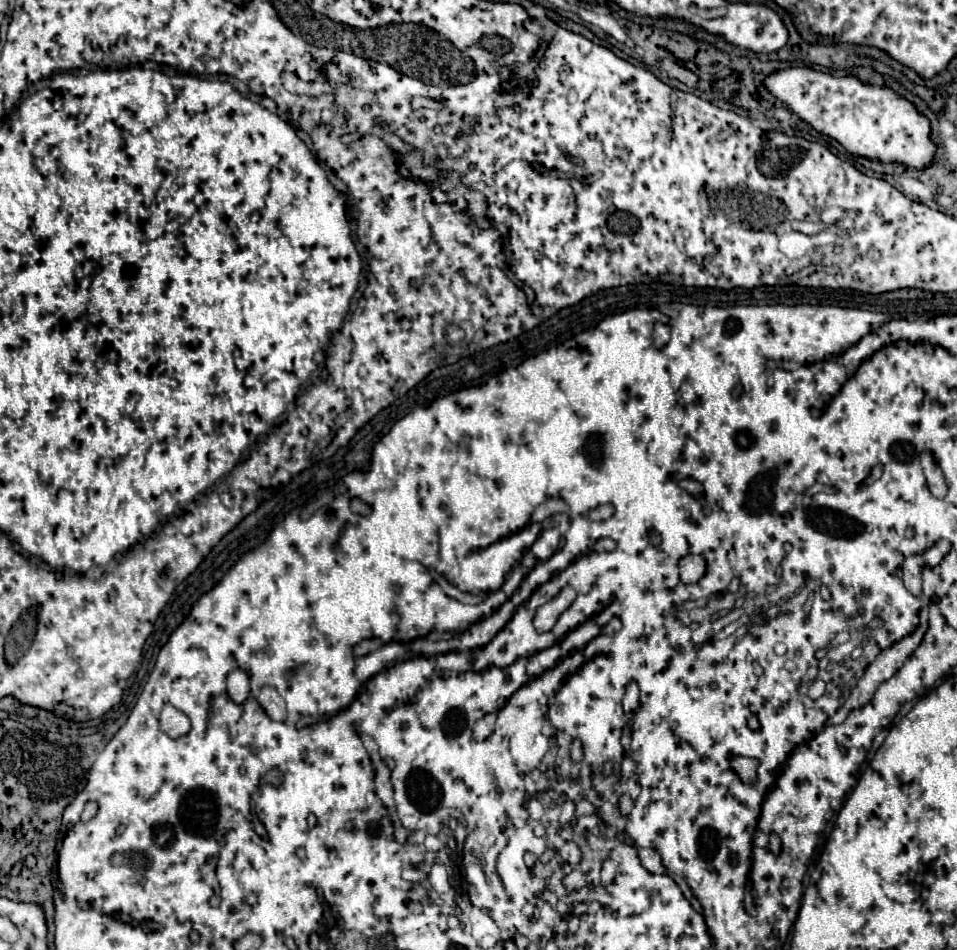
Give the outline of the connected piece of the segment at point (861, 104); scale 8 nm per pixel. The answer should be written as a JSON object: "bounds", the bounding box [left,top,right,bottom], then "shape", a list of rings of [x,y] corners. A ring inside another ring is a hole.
{"bounds":[765,68,935,168],"shape":[[[811,68],[779,70],[765,78],[765,86],[801,120],[809,122],[817,132],[835,138],[851,154],[881,162],[899,162],[911,168],[925,168],[935,156],[935,144],[929,138],[929,120],[889,88],[865,86],[853,76],[837,78]]]}

